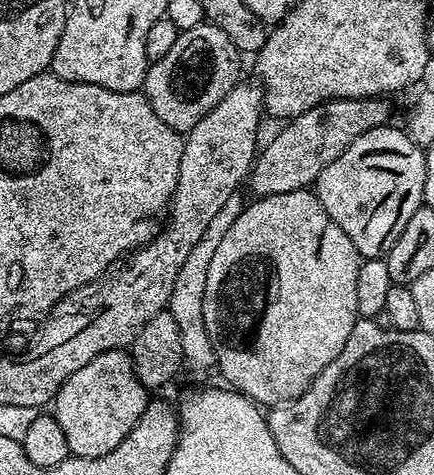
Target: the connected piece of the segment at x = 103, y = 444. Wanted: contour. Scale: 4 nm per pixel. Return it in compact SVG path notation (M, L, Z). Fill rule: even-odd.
M108 350L91 364L83 364L59 388L51 403L53 419L67 436L67 448L75 458L107 456L111 448L123 444L123 436L135 428L139 416L151 401L146 386L141 383L133 367L133 359L125 350Z

